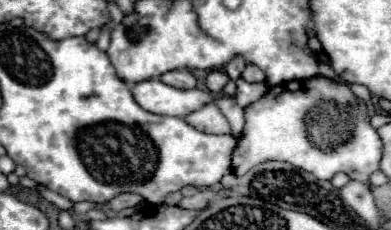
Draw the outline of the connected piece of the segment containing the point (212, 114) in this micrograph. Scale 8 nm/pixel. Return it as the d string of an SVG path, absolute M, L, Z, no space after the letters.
M206 104L204 108L192 112L186 116L186 122L208 134L230 134L230 124L216 104Z

